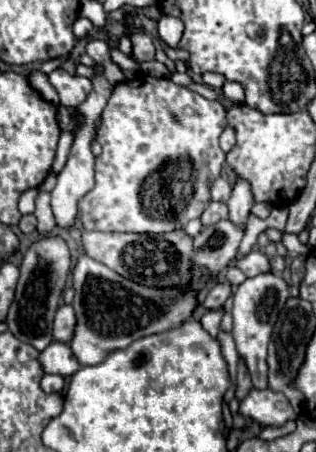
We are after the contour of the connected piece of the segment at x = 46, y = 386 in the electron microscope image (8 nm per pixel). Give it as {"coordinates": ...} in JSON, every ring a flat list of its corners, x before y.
{"coordinates":[[45,374,41,380,41,390,43,392,61,392,63,390,65,380,61,376,53,376,53,374]]}

